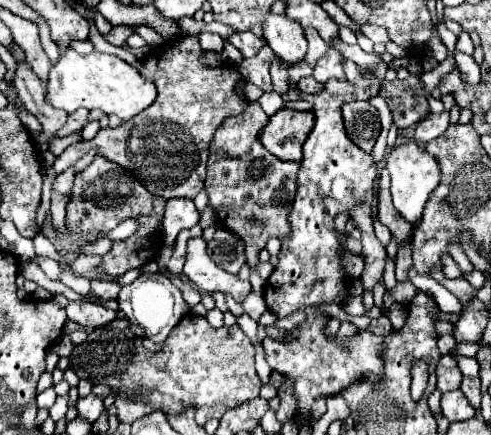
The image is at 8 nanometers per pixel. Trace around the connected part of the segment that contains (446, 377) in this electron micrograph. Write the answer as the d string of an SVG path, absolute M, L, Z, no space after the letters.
M446 354L446 356L442 356L442 358L438 360L436 376L438 376L438 390L440 390L440 392L450 392L450 390L460 388L462 372L458 370L456 360L454 360L452 356Z

